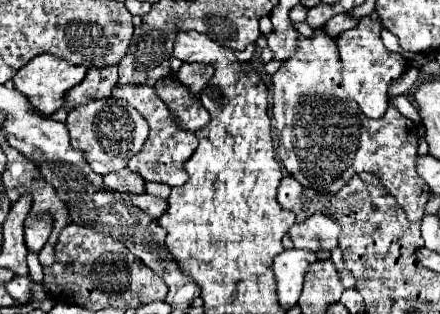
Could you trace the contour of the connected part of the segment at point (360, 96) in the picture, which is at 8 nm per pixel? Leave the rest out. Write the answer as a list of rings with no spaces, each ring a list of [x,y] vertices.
[[[362,17],[360,25],[354,29],[348,29],[338,37],[338,49],[340,49],[340,61],[342,61],[342,87],[346,93],[360,105],[362,113],[370,119],[378,119],[386,113],[388,105],[388,87],[394,79],[398,79],[410,63],[400,55],[392,53],[384,47],[380,31],[382,31],[380,21],[372,21],[370,17]]]

